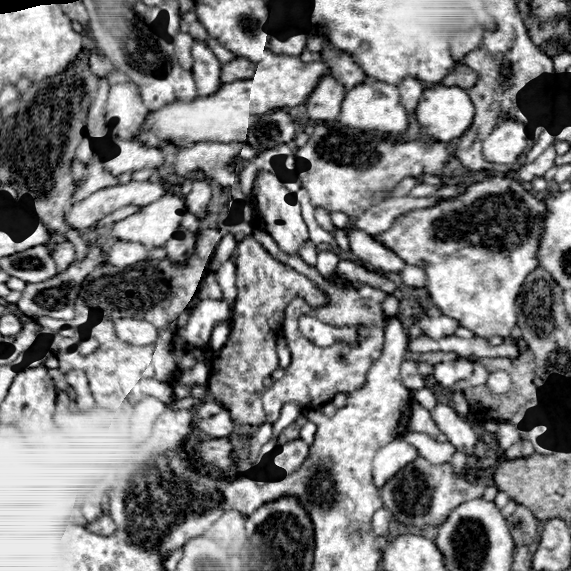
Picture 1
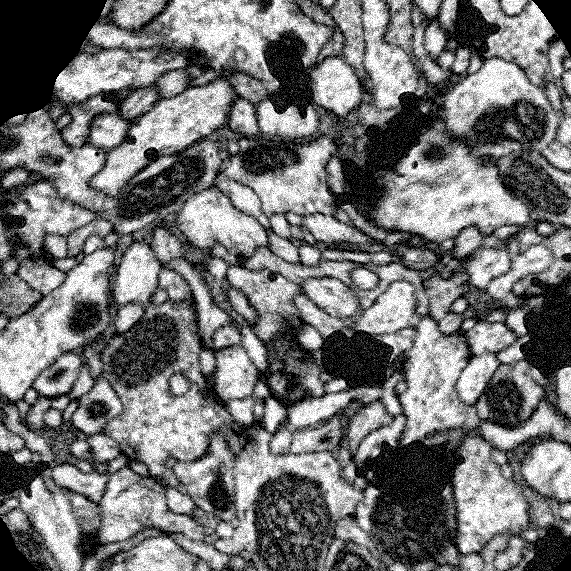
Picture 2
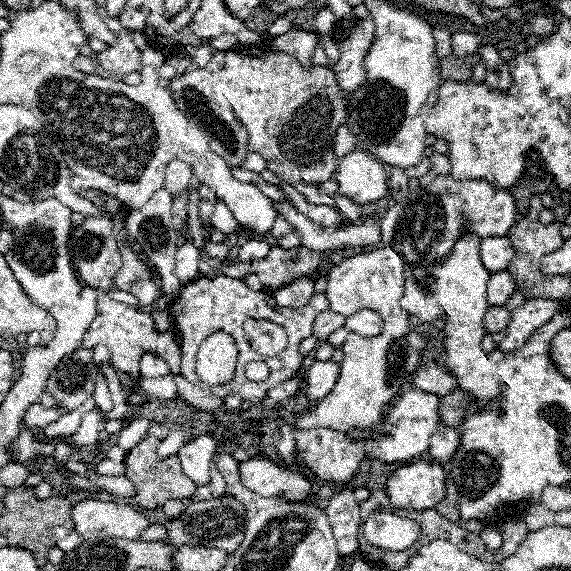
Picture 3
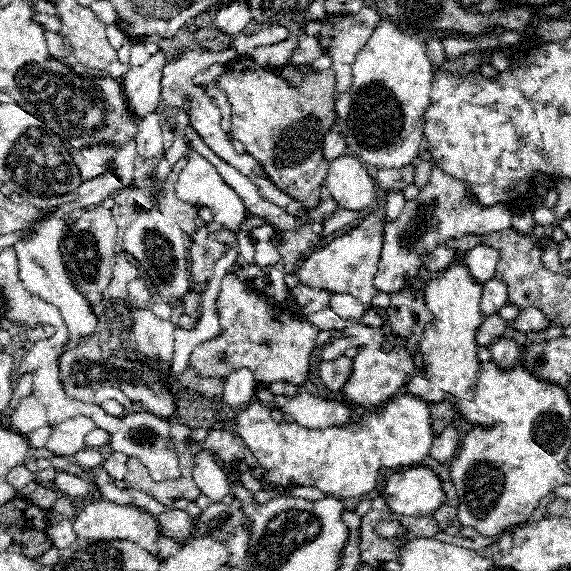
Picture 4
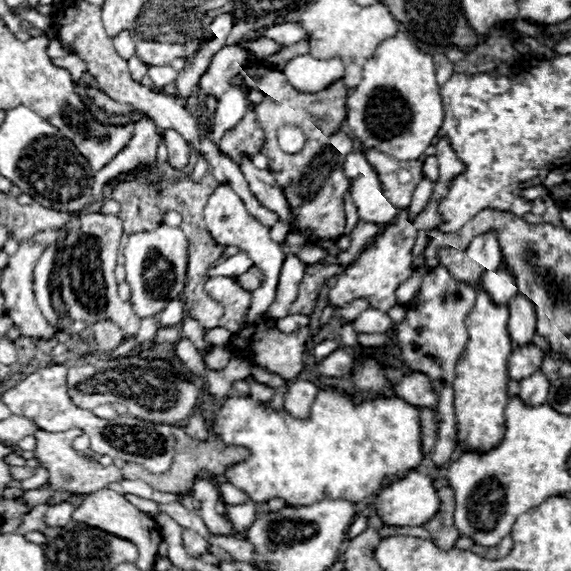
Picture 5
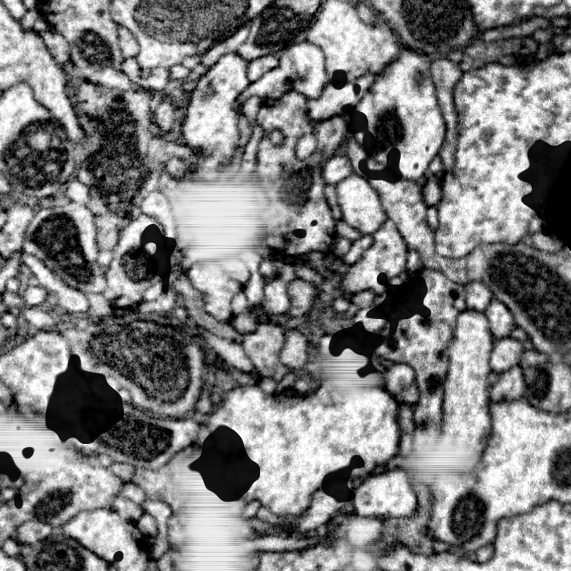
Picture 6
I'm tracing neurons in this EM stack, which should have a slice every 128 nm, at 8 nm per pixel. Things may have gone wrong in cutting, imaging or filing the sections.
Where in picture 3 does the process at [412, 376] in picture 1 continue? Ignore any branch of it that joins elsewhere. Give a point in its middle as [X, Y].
[153, 365]

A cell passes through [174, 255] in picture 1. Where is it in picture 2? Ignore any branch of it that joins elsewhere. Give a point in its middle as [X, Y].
[178, 287]

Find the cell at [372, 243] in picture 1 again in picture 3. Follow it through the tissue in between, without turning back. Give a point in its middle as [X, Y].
[323, 376]

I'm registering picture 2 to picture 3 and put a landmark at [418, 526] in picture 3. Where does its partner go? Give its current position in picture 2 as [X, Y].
[373, 59]

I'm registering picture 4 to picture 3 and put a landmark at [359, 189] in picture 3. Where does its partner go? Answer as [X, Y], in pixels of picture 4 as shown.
[355, 190]

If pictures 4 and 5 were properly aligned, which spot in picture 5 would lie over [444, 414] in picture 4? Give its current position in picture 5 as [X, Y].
[444, 416]

